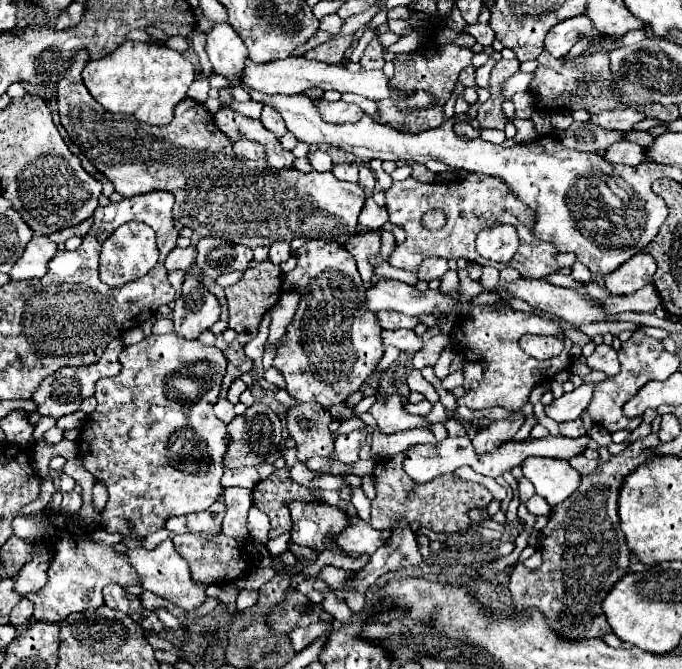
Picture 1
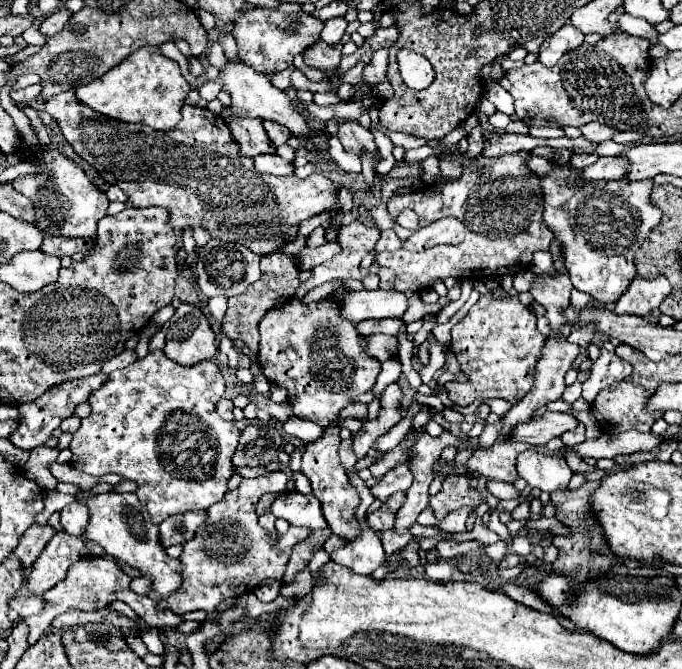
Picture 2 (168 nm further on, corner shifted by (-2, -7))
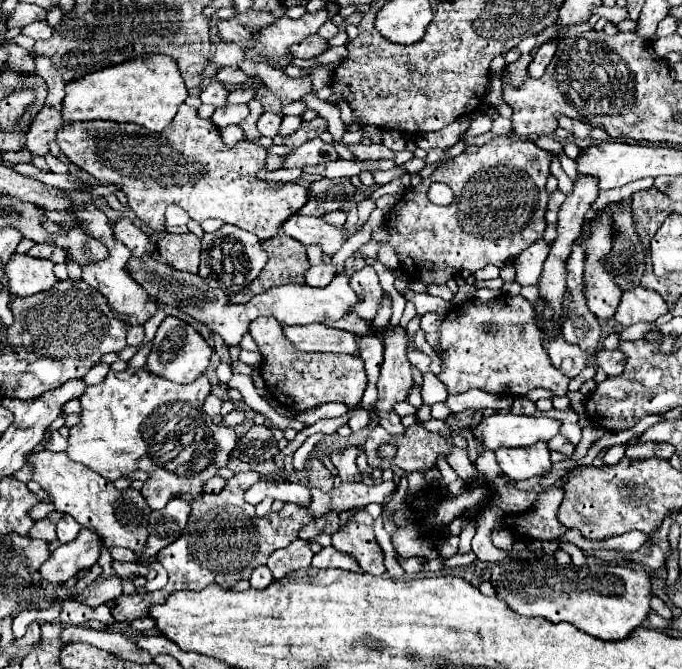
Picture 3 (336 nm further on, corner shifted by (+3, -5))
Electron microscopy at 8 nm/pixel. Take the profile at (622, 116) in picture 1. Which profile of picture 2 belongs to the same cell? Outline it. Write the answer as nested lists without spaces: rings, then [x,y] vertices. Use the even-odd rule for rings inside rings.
[[[587,123],[581,127],[581,133],[585,139],[589,139],[593,143],[603,143],[607,139],[613,139],[617,129],[613,129],[609,125],[601,125],[601,123]]]

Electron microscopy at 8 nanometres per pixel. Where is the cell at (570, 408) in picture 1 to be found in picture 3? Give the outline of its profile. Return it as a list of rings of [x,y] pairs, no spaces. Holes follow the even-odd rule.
[[[512,413],[484,417],[476,427],[470,427],[472,437],[492,451],[498,447],[528,447],[536,441],[550,441],[558,435],[558,429],[560,425],[556,419]]]

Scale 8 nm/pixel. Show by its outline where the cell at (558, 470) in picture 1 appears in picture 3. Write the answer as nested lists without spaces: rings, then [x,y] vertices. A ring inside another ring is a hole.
[[[538,441],[530,447],[496,449],[496,461],[502,473],[514,481],[526,481],[536,475],[546,475],[552,467],[548,443]]]

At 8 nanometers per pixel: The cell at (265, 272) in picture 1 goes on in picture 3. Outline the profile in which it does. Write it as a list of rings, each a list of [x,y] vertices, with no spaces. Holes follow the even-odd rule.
[[[276,235],[272,239],[262,241],[262,249],[268,253],[268,263],[264,271],[260,271],[258,279],[246,285],[242,291],[230,297],[232,303],[244,303],[270,287],[288,285],[288,283],[304,283],[304,273],[310,269],[306,247],[288,235]]]

